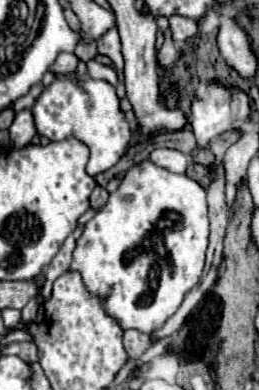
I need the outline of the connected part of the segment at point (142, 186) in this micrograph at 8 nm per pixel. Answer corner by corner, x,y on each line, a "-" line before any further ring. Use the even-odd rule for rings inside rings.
144,161
126,173
118,191
86,223
70,269
82,275
90,293
104,297
106,313
118,319
122,329
152,333
198,283
208,233
206,191
188,175
174,175

